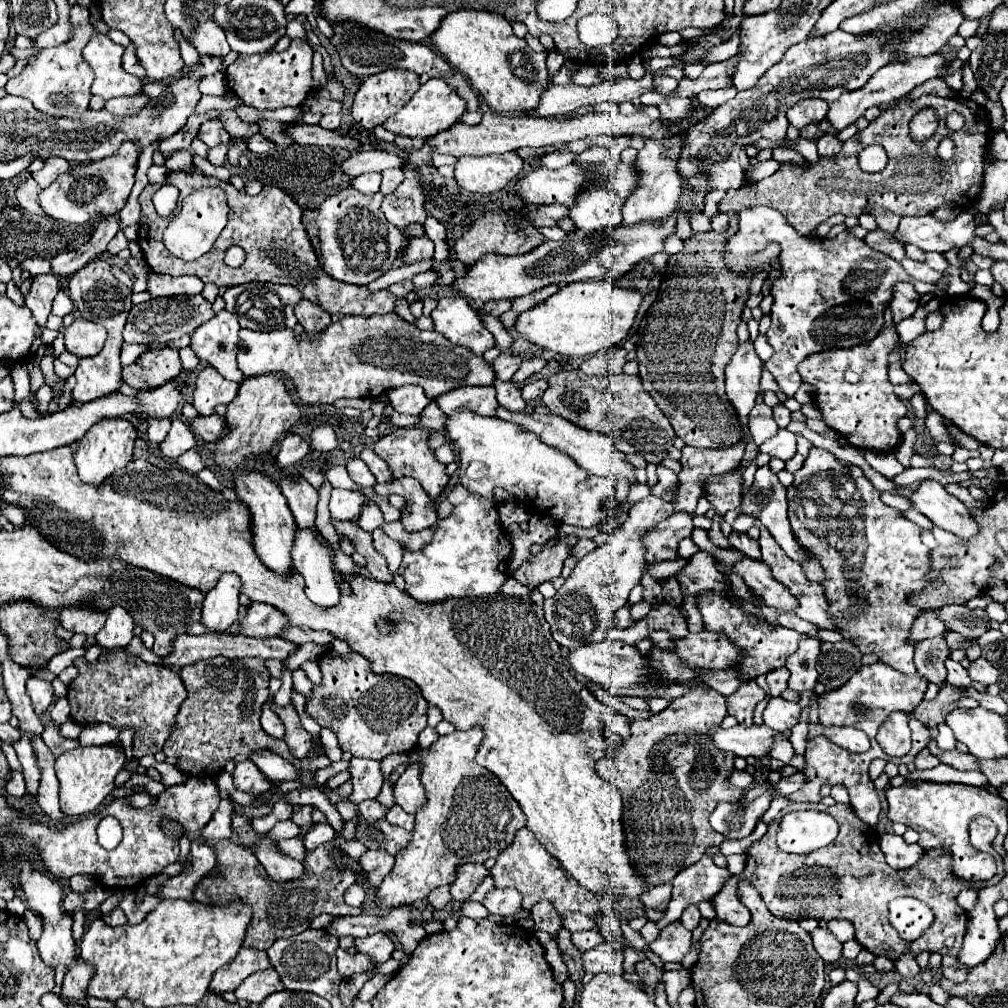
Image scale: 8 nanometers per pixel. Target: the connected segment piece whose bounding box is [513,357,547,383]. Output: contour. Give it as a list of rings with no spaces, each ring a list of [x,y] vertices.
[[[527,357],[527,359],[523,359],[521,361],[521,365],[519,365],[519,369],[515,371],[515,375],[513,375],[513,381],[515,383],[523,383],[527,377],[531,377],[533,373],[539,373],[543,367],[545,367],[545,359],[543,357]]]

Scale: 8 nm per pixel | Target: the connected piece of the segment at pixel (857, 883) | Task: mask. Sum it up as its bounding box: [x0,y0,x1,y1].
[713,802,1005,961]

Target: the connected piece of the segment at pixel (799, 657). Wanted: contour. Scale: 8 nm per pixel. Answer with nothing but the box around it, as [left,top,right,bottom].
[787,635,821,693]

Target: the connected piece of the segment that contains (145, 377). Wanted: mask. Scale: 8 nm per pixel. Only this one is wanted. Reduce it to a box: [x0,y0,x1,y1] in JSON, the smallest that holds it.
[121,347,183,391]

